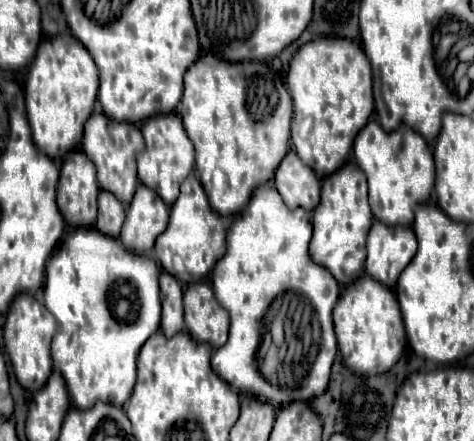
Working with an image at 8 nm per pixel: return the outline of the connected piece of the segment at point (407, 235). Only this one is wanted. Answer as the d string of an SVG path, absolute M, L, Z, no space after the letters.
M373 222L367 242L365 272L393 288L415 252L417 238L409 226L381 226L381 222Z

